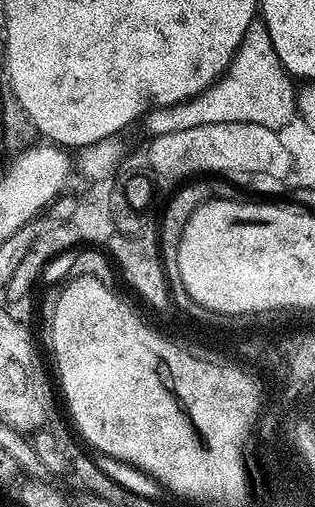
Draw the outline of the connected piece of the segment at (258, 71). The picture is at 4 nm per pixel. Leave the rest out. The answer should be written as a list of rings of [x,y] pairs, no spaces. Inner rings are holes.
[[[257,20],[246,28],[246,36],[242,36],[242,44],[236,50],[231,65],[204,93],[189,98],[187,102],[179,102],[177,106],[148,111],[149,135],[181,132],[204,124],[222,124],[223,121],[262,124],[265,128],[279,131],[298,114],[298,90],[292,85],[294,79],[284,69],[282,60],[278,60],[274,40],[270,40],[266,24]]]

